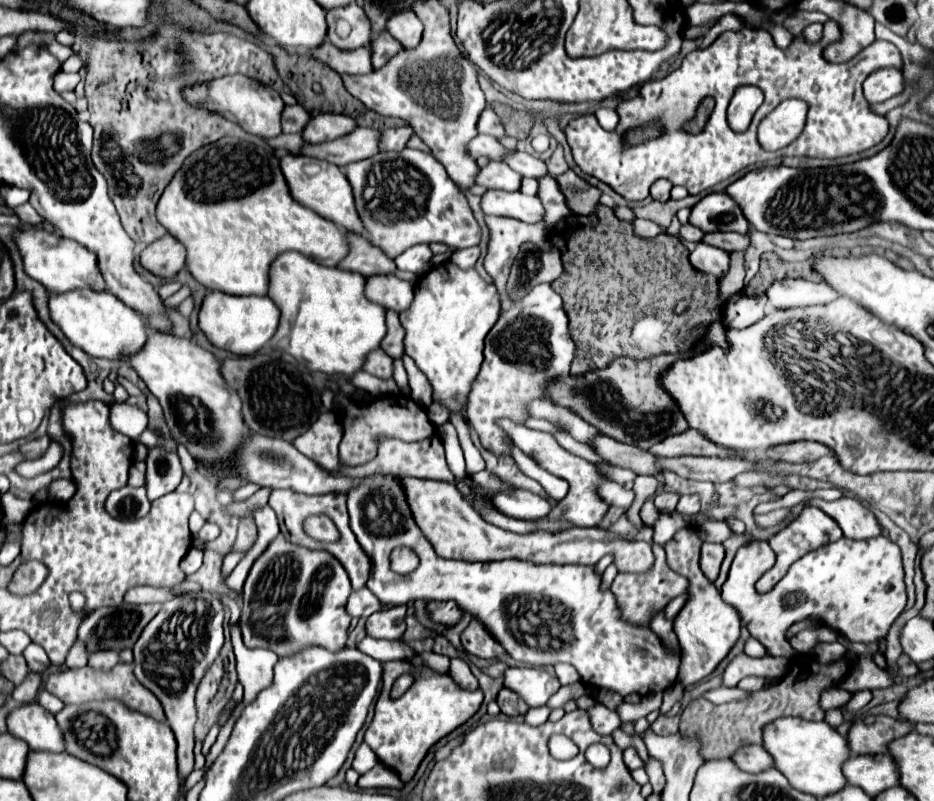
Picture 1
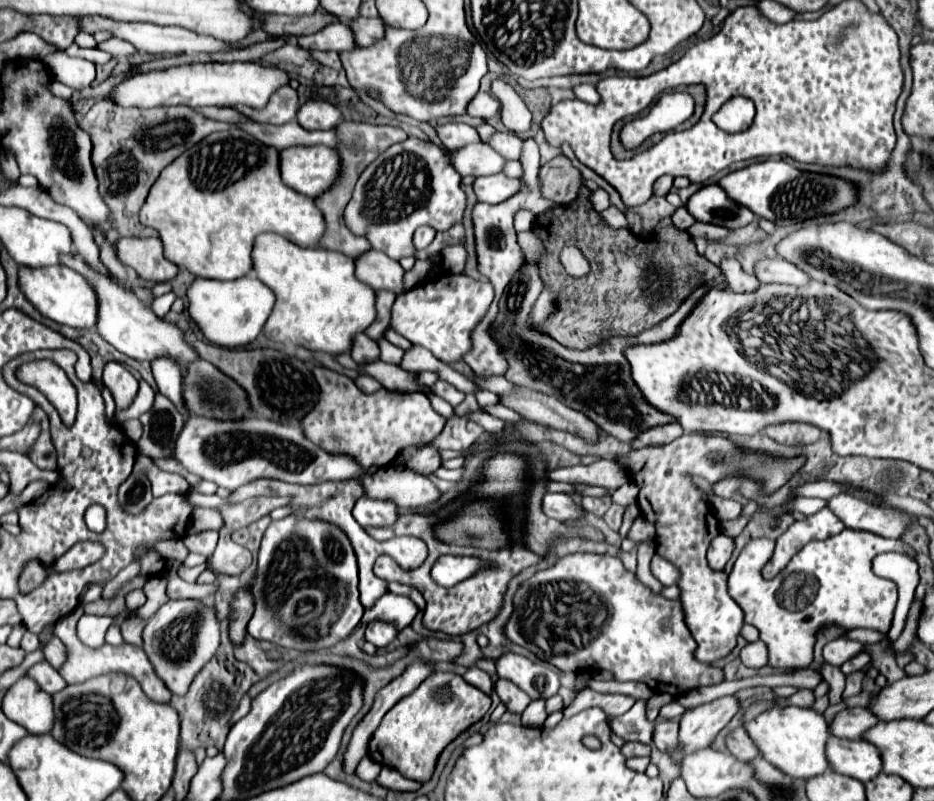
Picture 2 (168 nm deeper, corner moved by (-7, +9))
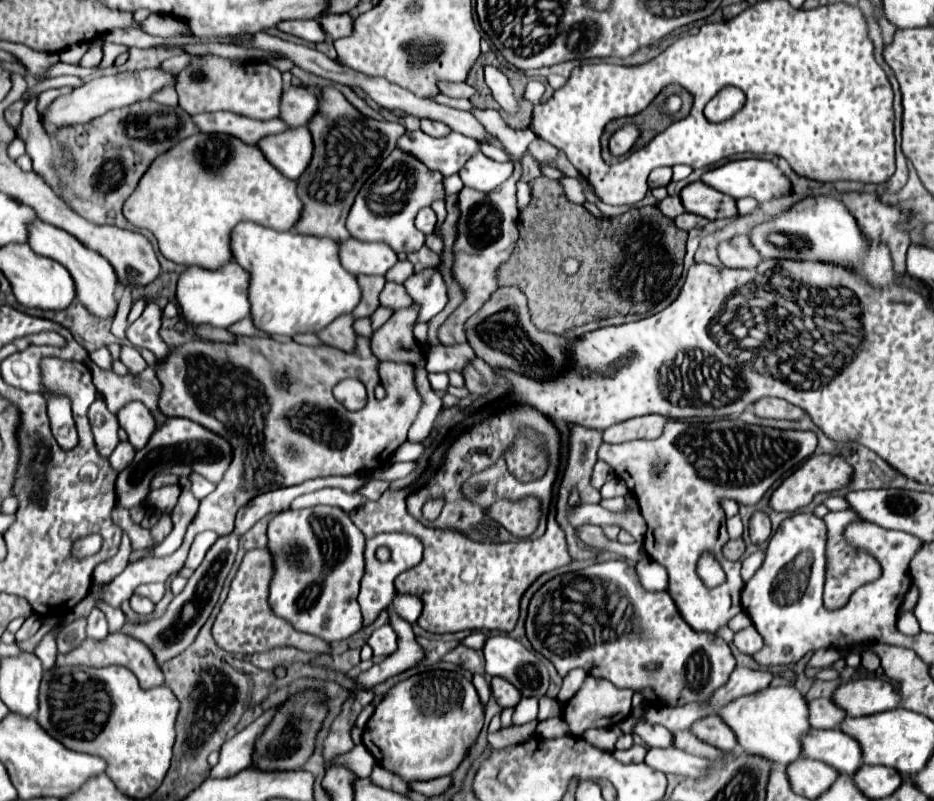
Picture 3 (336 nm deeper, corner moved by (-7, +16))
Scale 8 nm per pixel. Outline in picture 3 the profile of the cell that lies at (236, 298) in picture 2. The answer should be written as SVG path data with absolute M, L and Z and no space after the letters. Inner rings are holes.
M223 264L223 268L207 270L207 268L185 268L177 280L177 304L181 308L183 320L191 324L211 324L215 328L227 328L233 322L249 316L249 300L247 300L249 274L237 264Z

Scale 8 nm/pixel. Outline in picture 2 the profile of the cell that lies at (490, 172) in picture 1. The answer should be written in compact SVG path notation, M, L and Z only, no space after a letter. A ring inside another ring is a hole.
M473 143L469 147L461 147L451 153L451 163L457 169L459 175L495 175L501 173L507 159L499 155L495 149L491 149L485 143Z

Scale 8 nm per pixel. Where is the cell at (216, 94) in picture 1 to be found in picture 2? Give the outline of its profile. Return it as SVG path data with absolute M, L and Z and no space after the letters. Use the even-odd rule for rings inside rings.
M195 63L183 67L171 67L165 71L151 71L125 79L115 87L113 99L123 107L157 107L157 105L187 105L187 107L237 107L245 105L251 109L267 107L271 95L289 83L289 75L275 67L263 67L257 63Z

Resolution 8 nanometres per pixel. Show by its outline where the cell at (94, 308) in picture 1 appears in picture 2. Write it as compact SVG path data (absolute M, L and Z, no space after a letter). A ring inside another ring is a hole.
M55 265L55 267L43 267L43 269L19 269L19 285L25 297L49 319L69 325L75 329L95 329L97 315L99 315L99 299L95 295L95 287L87 283L83 275L77 271L65 267L65 265Z

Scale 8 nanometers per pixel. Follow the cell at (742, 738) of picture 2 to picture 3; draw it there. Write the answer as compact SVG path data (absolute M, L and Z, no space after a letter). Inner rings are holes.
M705 716L703 720L697 720L695 726L691 726L689 730L695 732L695 736L699 736L699 740L703 740L703 742L719 748L719 750L727 752L727 750L735 750L737 748L735 734L717 716Z

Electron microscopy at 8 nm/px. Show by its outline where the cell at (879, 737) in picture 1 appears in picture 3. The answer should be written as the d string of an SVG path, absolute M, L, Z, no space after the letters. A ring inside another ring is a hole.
M827 698L807 700L807 706L809 706L811 728L837 728L841 724L841 720L847 716L841 708L837 708Z

